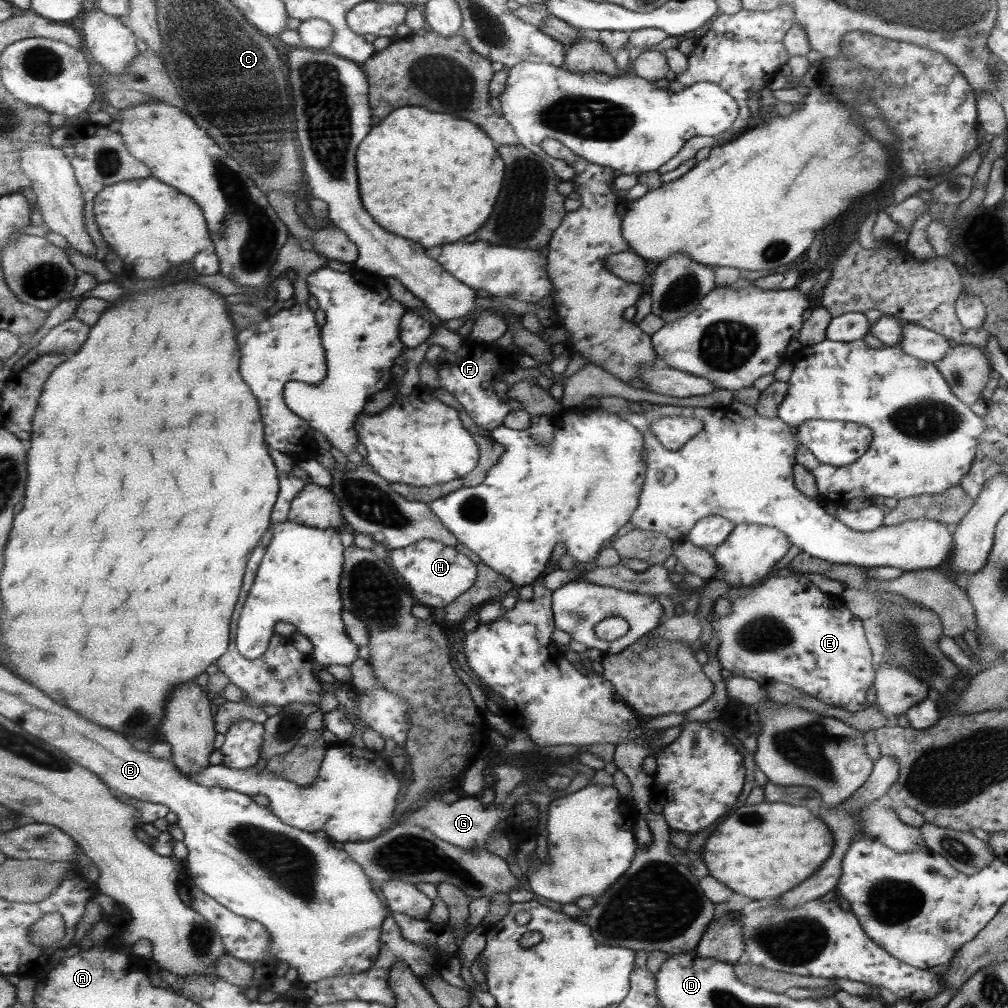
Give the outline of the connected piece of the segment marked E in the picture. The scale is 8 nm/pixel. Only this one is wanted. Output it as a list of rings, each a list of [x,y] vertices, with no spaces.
[[[776,575],[745,596],[738,596],[730,602],[731,614],[720,617],[711,610],[707,618],[713,634],[719,637],[716,656],[724,670],[739,677],[770,678],[784,682],[810,694],[812,698],[850,712],[871,706],[866,699],[866,692],[875,679],[872,652],[864,634],[863,620],[849,612],[841,595],[821,591],[806,576]]]

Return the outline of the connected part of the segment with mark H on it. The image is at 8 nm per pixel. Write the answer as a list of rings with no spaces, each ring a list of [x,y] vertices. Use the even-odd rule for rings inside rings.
[[[424,539],[406,548],[394,549],[389,560],[394,563],[395,570],[410,583],[420,604],[430,604],[434,608],[450,607],[450,604],[460,599],[477,583],[479,577],[479,564],[470,556],[456,550],[456,547],[432,539]]]

